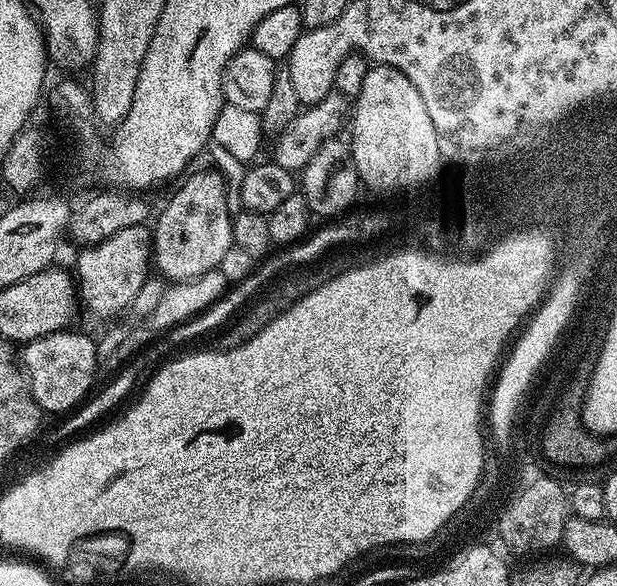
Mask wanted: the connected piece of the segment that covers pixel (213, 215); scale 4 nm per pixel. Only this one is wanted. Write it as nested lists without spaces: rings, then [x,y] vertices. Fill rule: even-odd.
[[[217,171],[192,173],[181,182],[183,185],[171,195],[170,202],[163,207],[162,214],[158,217],[158,222],[156,217],[152,225],[152,261],[157,272],[159,269],[170,283],[194,281],[200,275],[219,268],[223,264],[221,261],[234,249],[234,218],[228,209],[225,178]]]

